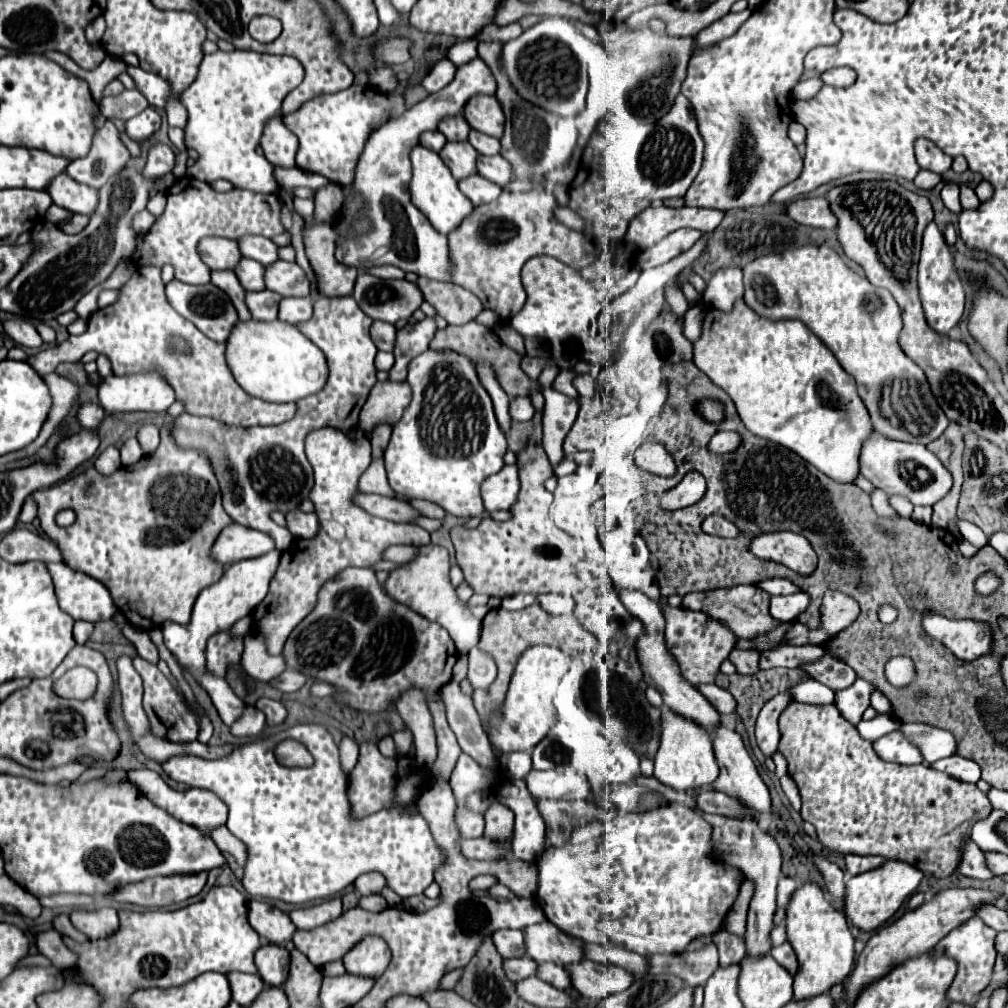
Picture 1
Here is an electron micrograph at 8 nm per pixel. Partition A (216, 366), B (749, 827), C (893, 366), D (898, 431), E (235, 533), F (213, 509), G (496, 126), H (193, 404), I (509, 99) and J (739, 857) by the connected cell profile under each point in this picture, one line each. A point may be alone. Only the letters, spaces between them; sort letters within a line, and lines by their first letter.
A H
B J
C D
E
F
G
I

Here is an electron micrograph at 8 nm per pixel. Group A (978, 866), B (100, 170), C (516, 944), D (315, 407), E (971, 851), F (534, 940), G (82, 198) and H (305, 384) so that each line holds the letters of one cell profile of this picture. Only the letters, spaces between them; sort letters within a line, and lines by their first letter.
A E
B
C
D
F
G
H

